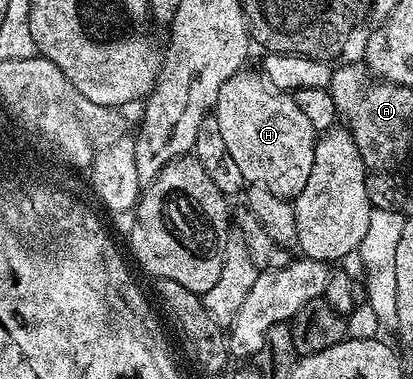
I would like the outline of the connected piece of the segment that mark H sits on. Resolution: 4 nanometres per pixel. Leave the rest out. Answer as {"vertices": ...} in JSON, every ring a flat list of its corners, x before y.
{"vertices":[[243,68,232,78,228,78,220,88,214,115,219,123,224,146,227,147,228,154,235,159,236,166,239,167,240,174,244,176,247,183,262,184,272,190,277,197,291,201,303,190,312,172,318,133,306,117,304,110,297,106,293,95,272,89,260,74,259,76,250,72,248,68]]}

